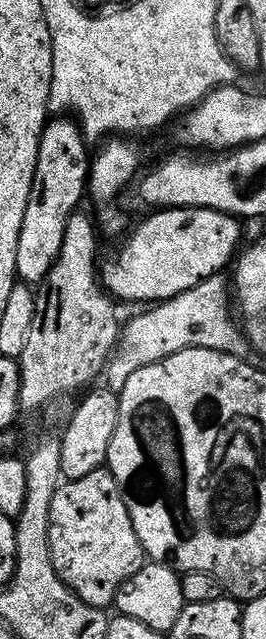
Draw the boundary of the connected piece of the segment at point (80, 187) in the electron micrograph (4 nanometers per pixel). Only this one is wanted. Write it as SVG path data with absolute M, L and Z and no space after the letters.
M52 117L45 122L26 213L22 213L22 229L18 229L16 277L19 282L40 285L50 273L62 249L66 223L73 211L81 206L80 198L86 195L90 170L88 147L89 140L80 132L79 123L71 118Z

